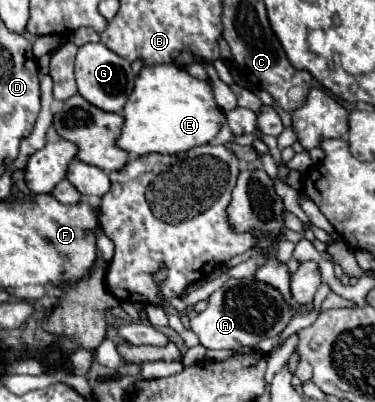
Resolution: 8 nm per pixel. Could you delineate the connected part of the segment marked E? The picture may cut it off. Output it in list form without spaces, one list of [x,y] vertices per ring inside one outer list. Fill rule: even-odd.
[[[158,64],[158,66],[148,66],[142,68],[140,76],[136,78],[136,86],[132,96],[128,96],[128,102],[122,110],[124,114],[124,128],[122,128],[122,136],[118,140],[118,146],[130,154],[180,154],[186,152],[194,146],[202,146],[208,144],[210,140],[214,140],[214,136],[220,132],[220,126],[226,122],[224,112],[218,108],[214,96],[212,96],[212,86],[206,80],[198,80],[194,76],[190,76],[186,70],[174,66],[174,64]]]

